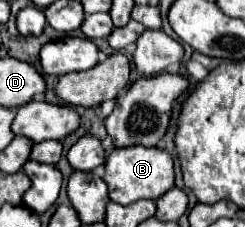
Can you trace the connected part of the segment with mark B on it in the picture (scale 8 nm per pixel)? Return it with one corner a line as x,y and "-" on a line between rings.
132,145
126,149
114,149
106,159
104,181
110,189
110,199
120,205
130,205
140,199
156,201
160,195
174,187
174,159
170,153
158,147

